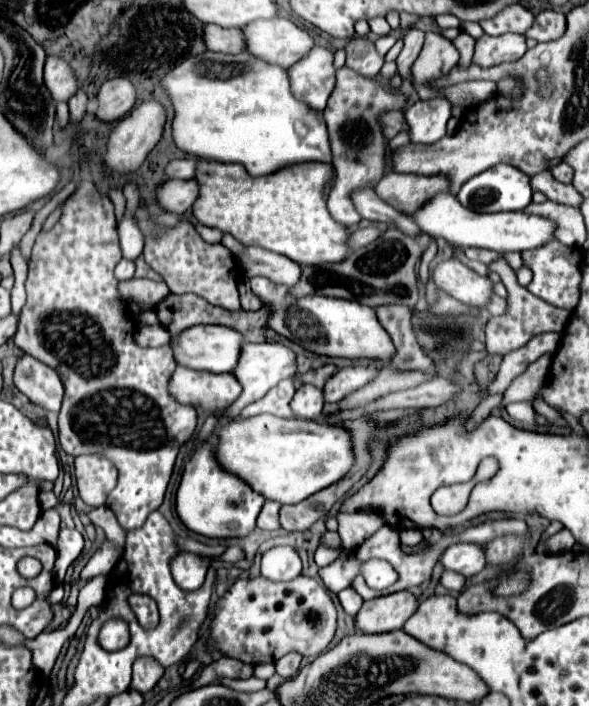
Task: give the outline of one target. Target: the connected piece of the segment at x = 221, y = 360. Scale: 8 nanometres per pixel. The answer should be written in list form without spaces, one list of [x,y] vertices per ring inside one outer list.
[[[193,326],[171,340],[175,362],[189,366],[193,370],[207,370],[207,372],[233,372],[239,362],[243,344],[245,338],[237,330],[231,330],[227,326]]]

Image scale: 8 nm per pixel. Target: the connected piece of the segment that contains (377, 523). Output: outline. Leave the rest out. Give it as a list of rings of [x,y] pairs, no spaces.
[[[351,512],[351,516],[345,514],[337,514],[339,520],[339,538],[343,548],[351,550],[355,548],[359,542],[363,542],[367,536],[375,534],[383,524],[385,518],[379,512]]]

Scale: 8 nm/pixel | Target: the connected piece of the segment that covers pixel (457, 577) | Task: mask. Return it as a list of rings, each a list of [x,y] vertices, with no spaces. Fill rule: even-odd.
[[[443,572],[443,576],[441,576],[441,584],[449,590],[449,592],[461,592],[463,590],[463,586],[465,586],[465,578],[461,576],[461,574],[457,574],[457,572]]]

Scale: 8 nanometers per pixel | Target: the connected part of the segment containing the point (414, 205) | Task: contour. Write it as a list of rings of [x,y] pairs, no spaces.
[[[389,170],[383,180],[377,184],[377,196],[383,198],[397,210],[407,214],[423,208],[423,202],[429,202],[439,192],[449,192],[449,178],[445,174],[437,176],[417,176]]]

